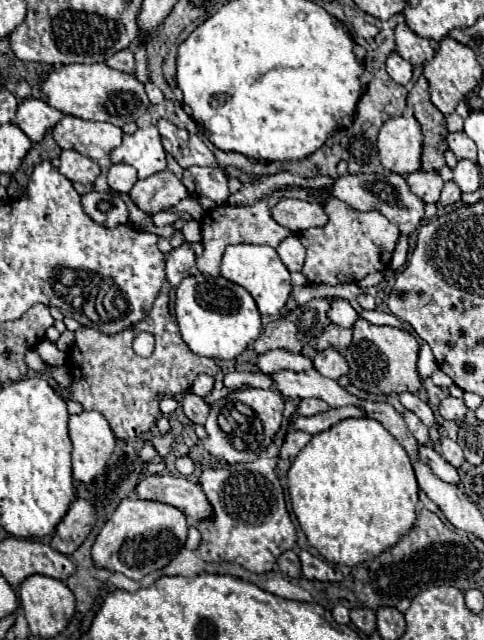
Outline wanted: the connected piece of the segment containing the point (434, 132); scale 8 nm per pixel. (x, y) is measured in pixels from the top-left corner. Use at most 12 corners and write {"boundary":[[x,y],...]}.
{"boundary":[[418,78],[407,95],[422,126],[422,170],[444,162],[446,120]]}

